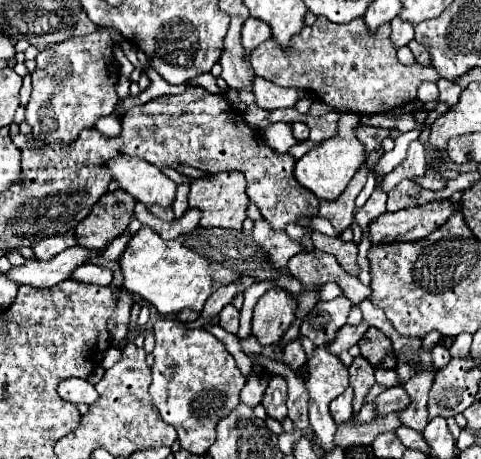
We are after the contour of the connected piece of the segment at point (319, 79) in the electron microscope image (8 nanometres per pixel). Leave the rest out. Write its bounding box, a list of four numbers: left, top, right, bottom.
[252,17,440,115]

